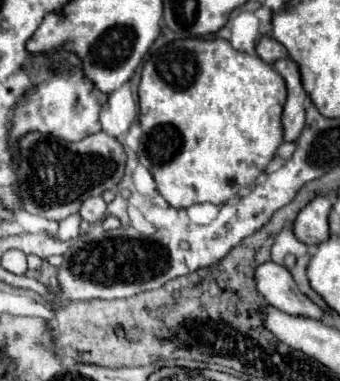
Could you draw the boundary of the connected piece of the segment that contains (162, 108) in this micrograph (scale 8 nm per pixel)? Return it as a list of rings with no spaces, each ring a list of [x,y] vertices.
[[[182,38],[166,44],[164,48],[156,50],[144,64],[142,68],[142,80],[138,86],[138,98],[140,98],[140,128],[142,128],[142,140],[138,148],[138,158],[140,162],[150,170],[150,174],[156,180],[156,190],[162,194],[162,198],[174,206],[174,208],[188,208],[192,204],[200,202],[210,202],[210,204],[224,204],[236,196],[240,196],[242,190],[250,188],[254,180],[266,170],[268,162],[274,158],[278,146],[282,144],[282,108],[286,102],[286,82],[284,78],[264,60],[258,56],[250,56],[244,52],[236,52],[228,40],[222,38]]]

